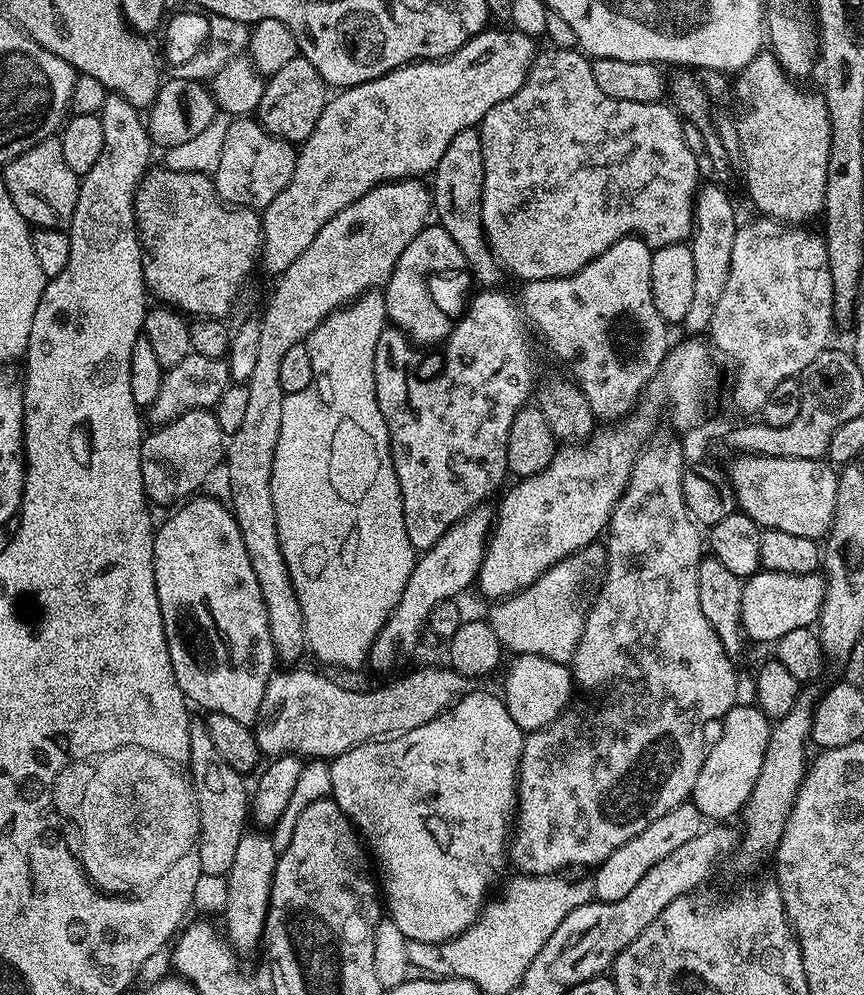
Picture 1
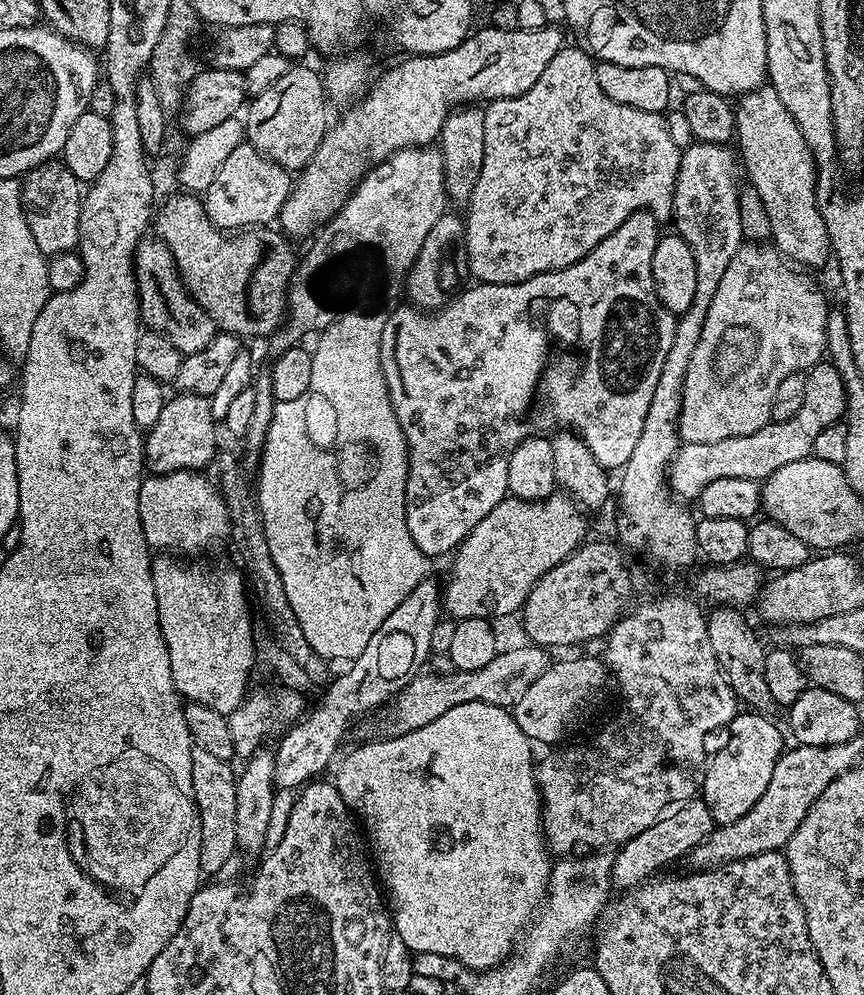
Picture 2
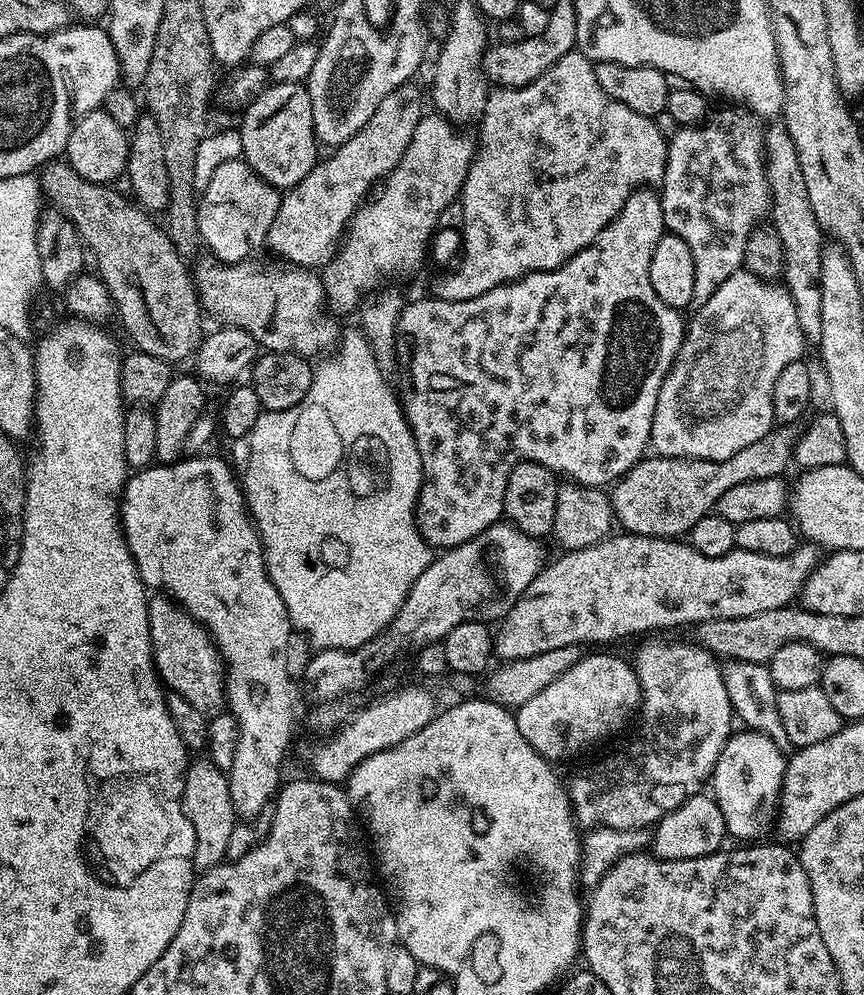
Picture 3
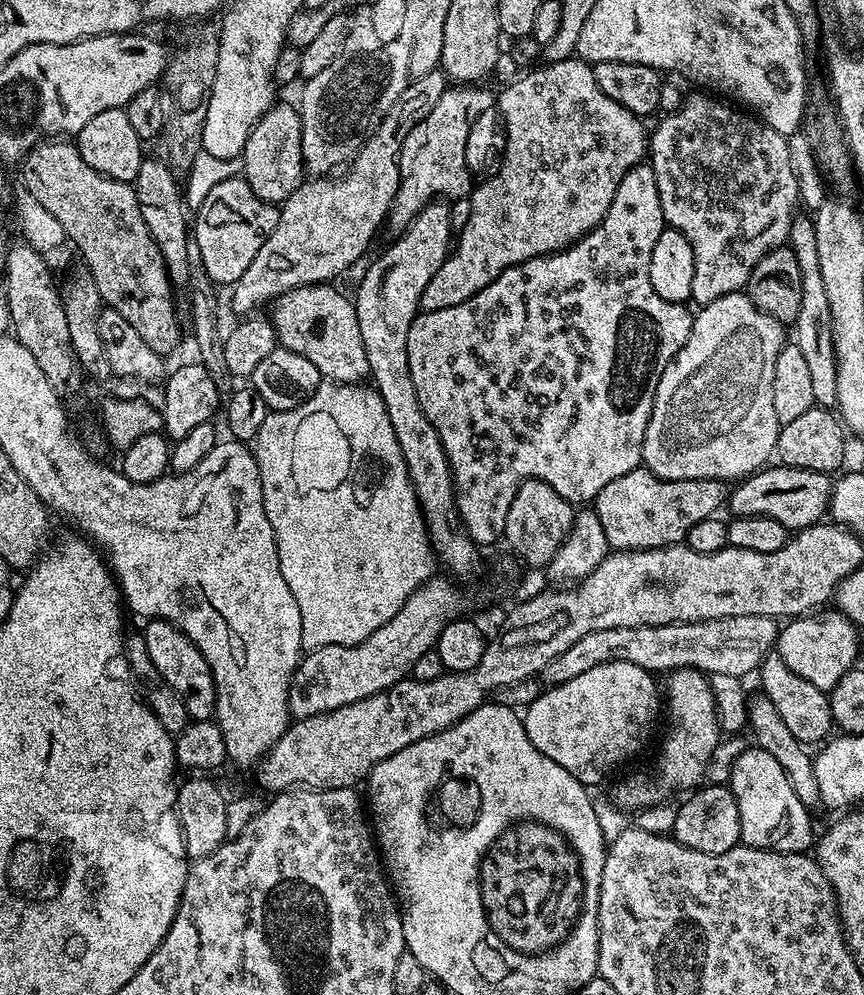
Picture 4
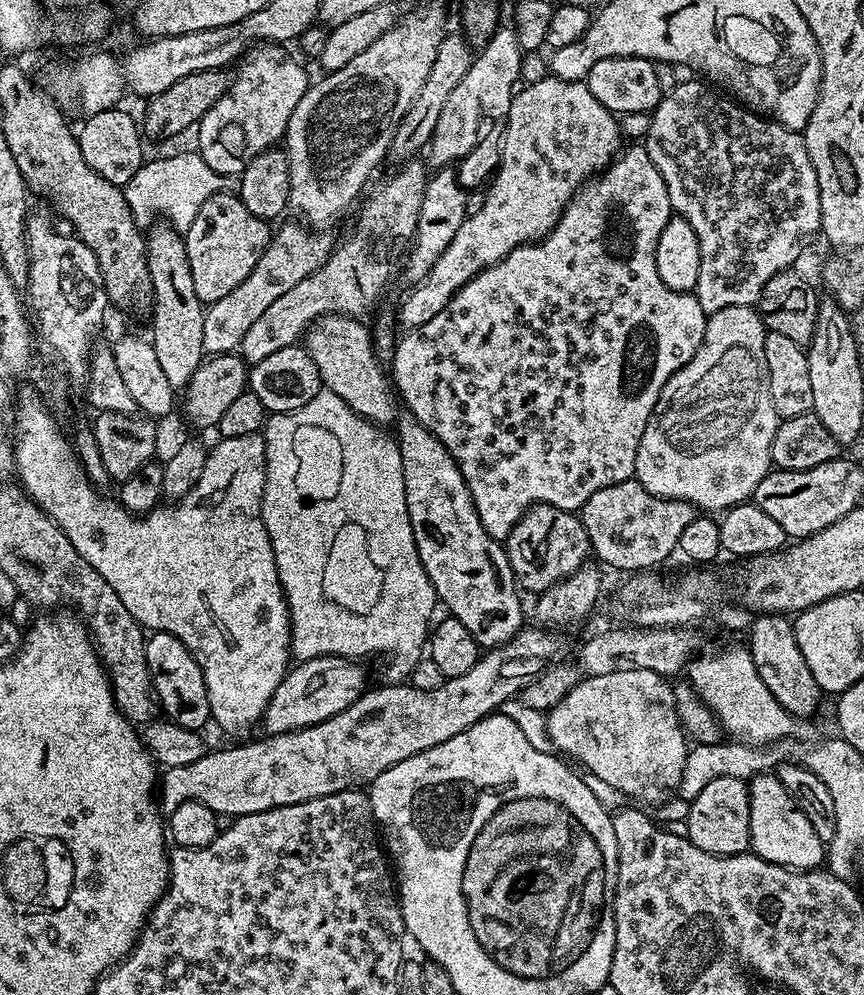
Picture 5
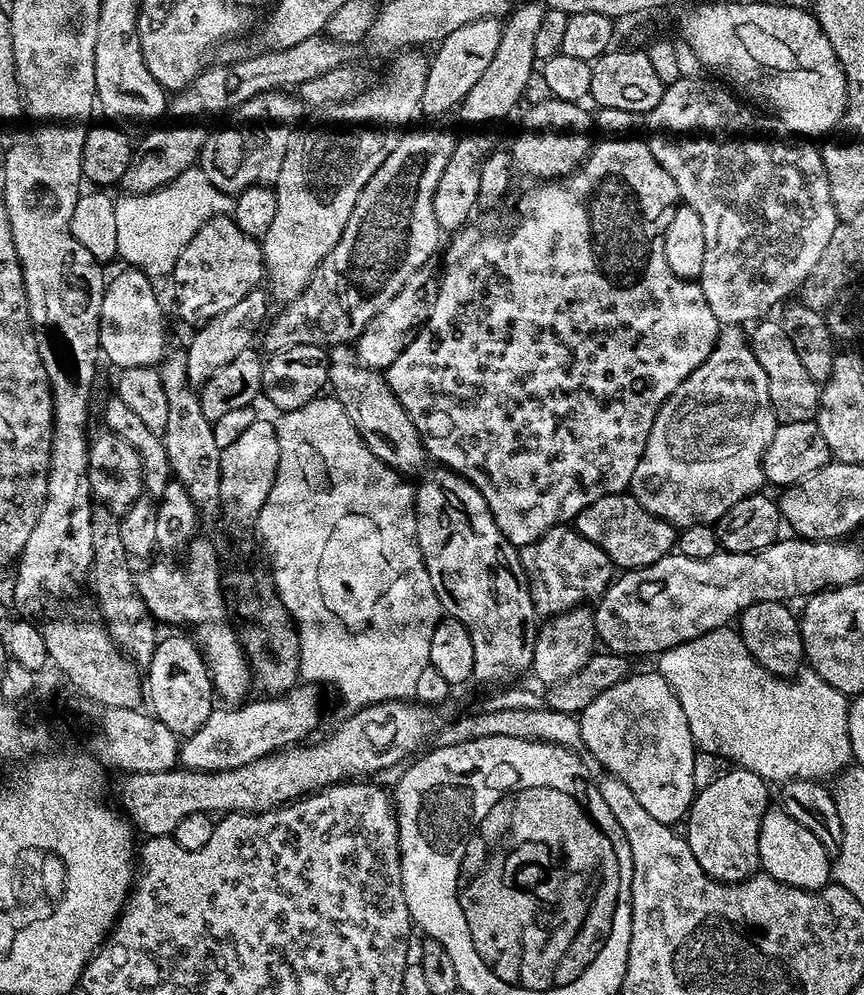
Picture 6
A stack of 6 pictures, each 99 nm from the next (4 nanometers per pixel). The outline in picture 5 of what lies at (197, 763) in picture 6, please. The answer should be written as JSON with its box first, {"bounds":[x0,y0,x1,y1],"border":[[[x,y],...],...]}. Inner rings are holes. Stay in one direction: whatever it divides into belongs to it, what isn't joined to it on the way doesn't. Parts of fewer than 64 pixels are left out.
{"bounds":[263,656,370,736],"border":[[[319,656],[313,660],[301,660],[289,667],[266,706],[263,731],[267,735],[277,736],[302,730],[306,726],[326,722],[326,718],[346,710],[346,706],[353,704],[370,687],[368,672],[360,664],[363,663],[347,656]]]}

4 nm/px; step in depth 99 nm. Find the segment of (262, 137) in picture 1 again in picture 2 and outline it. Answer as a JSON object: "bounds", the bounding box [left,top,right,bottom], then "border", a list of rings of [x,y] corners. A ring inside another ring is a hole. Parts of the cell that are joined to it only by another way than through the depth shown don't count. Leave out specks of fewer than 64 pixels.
{"bounds":[202,143,293,230],"border":[[[242,143],[218,166],[214,182],[202,194],[204,209],[221,230],[247,230],[268,226],[279,217],[286,198],[292,192],[293,173],[262,155],[253,144]]]}

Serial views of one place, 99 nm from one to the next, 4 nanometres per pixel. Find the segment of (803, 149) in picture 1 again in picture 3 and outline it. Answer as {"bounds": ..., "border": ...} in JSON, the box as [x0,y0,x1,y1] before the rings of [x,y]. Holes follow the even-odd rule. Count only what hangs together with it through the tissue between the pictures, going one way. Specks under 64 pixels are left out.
{"bounds":[764,122,826,341],"border":[[[776,122],[764,134],[764,162],[768,169],[768,193],[772,195],[770,224],[778,238],[782,238],[784,255],[783,287],[792,295],[798,310],[798,326],[802,326],[809,341],[819,341],[822,334],[822,250],[826,243],[826,233],[820,229],[814,210],[810,210],[810,194],[806,194],[806,178],[802,178],[802,166],[798,162],[798,150],[784,129],[783,123]]]}

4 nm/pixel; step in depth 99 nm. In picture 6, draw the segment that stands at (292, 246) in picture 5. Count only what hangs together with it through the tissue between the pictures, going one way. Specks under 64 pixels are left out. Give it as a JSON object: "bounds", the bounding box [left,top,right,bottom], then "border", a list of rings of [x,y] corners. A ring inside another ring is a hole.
{"bounds":[186,287,270,385],"border":[[[263,287],[256,288],[250,294],[246,294],[242,302],[234,302],[230,310],[218,314],[207,324],[195,329],[196,337],[189,342],[188,348],[186,347],[189,384],[204,385],[215,372],[222,370],[227,364],[234,362],[234,358],[253,347],[252,339],[255,338],[256,331],[258,336],[262,325],[269,319],[268,300],[270,301],[269,293]]]}

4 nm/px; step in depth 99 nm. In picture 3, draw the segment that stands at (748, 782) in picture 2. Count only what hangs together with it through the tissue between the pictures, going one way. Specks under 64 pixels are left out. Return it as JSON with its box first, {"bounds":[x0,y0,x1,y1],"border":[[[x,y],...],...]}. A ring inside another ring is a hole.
{"bounds":[710,730,785,842],"border":[[[736,730],[728,737],[712,771],[710,795],[718,810],[722,810],[722,818],[726,818],[729,837],[737,836],[740,839],[737,841],[752,842],[763,837],[760,835],[771,824],[773,827],[778,816],[785,763],[785,749],[766,738],[766,734]]]}

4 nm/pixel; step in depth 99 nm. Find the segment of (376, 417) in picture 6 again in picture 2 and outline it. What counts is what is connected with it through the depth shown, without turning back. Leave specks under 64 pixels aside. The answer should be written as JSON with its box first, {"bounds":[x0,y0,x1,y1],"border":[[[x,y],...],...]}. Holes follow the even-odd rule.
{"bounds":[154,194,298,338],"border":[[[179,194],[172,196],[164,205],[159,205],[154,216],[154,232],[163,240],[172,252],[172,257],[179,270],[184,285],[191,294],[210,314],[217,329],[222,332],[232,332],[241,338],[247,336],[271,337],[286,319],[286,305],[288,303],[288,286],[292,283],[298,267],[298,256],[292,253],[289,237],[272,226],[261,226],[229,234],[216,227],[206,214],[203,199],[196,194]]]}

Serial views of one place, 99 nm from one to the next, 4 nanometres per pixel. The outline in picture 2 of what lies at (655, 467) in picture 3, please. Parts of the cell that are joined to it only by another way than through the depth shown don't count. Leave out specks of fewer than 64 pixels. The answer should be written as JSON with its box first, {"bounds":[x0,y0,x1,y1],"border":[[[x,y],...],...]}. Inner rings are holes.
{"bounds":[668,362,846,501],"border":[[[821,362],[806,373],[806,395],[794,418],[786,422],[770,422],[754,434],[742,434],[742,438],[724,438],[722,442],[681,443],[676,457],[668,467],[668,486],[681,501],[699,501],[702,490],[718,478],[750,478],[765,481],[774,470],[790,466],[790,462],[806,460],[812,455],[814,442],[826,426],[843,421],[846,410],[846,388],[842,374],[830,362]]]}

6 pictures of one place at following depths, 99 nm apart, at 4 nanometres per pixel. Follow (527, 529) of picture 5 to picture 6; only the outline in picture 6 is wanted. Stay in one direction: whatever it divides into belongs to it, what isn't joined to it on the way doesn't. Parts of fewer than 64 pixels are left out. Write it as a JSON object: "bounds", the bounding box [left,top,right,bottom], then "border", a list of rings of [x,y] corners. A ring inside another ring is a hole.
{"bounds":[519,524,614,618],"border":[[[555,524],[533,544],[519,549],[519,553],[528,579],[530,598],[540,618],[558,616],[562,612],[569,612],[571,608],[581,607],[585,602],[599,600],[614,579],[611,558],[568,524]]]}

